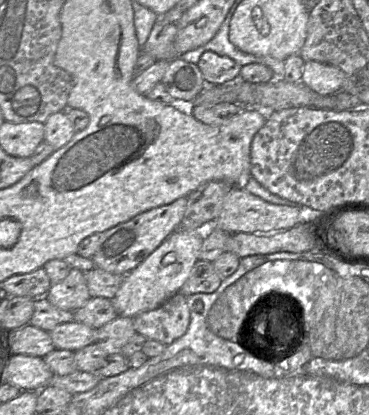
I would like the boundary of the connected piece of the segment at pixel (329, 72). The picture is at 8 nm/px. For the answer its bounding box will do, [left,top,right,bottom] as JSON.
[301,60,345,95]

